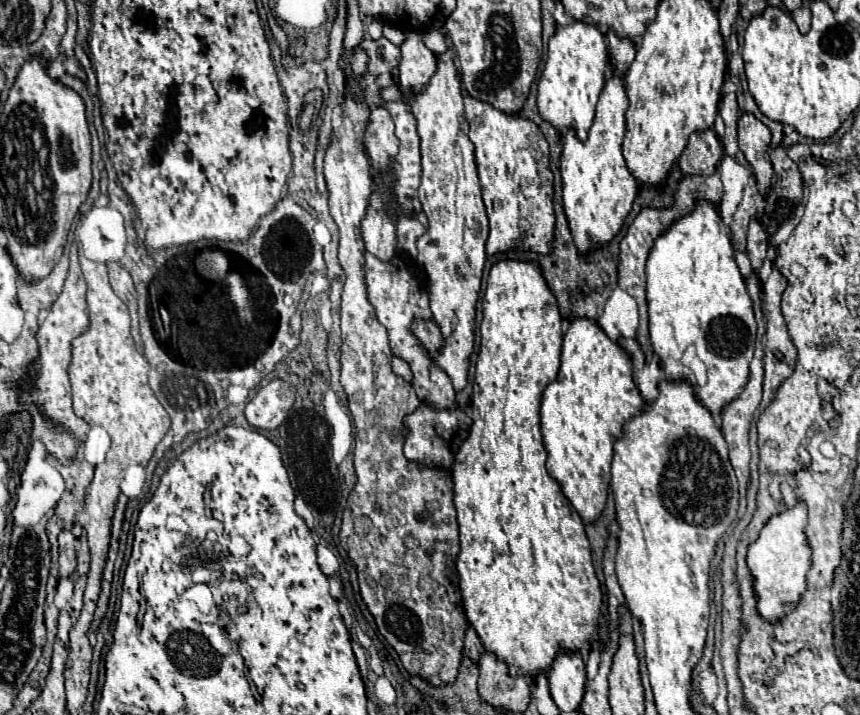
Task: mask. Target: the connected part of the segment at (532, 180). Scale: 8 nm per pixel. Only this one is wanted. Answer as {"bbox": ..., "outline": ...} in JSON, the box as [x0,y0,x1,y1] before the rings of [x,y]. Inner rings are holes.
{"bbox":[463,90,555,256],"outline":[[[463,90],[463,100],[465,100],[467,122],[471,126],[469,140],[475,146],[475,162],[483,188],[483,202],[487,206],[487,216],[489,216],[487,254],[491,256],[497,252],[505,252],[509,248],[523,248],[547,254],[553,244],[555,218],[553,218],[553,174],[549,168],[549,144],[543,132],[533,120],[523,118],[519,114],[501,112],[491,104],[469,96],[465,90]]]}

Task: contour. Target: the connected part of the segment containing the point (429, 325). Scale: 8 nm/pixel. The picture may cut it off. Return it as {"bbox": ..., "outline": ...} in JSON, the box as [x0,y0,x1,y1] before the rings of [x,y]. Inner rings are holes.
{"bbox":[413,320,445,356],"outline":[[[415,320],[415,322],[413,322],[413,332],[415,332],[415,336],[419,338],[419,342],[427,348],[427,352],[429,352],[431,356],[437,354],[437,352],[443,348],[443,344],[445,344],[443,334],[441,334],[441,330],[439,330],[439,326],[437,326],[435,322]]]}

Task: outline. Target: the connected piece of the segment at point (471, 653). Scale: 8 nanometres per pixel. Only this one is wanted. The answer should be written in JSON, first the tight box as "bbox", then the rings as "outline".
{"bbox":[463,626,483,662],"outline":[[[469,626],[469,628],[467,628],[467,632],[465,632],[465,648],[463,648],[463,652],[465,652],[473,662],[477,662],[477,658],[479,658],[479,654],[481,654],[481,650],[483,650],[483,644],[481,644],[481,640],[479,640],[477,632]]]}

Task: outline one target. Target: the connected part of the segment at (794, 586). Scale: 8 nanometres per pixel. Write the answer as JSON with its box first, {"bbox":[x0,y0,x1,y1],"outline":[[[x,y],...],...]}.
{"bbox":[747,502,809,622],"outline":[[[799,502],[791,510],[773,516],[761,530],[757,542],[749,546],[747,564],[755,576],[757,592],[757,610],[763,618],[775,622],[799,602],[799,596],[805,592],[805,574],[809,572],[809,546],[805,542],[803,528],[807,524],[805,504]]]}

